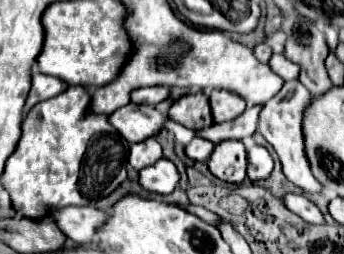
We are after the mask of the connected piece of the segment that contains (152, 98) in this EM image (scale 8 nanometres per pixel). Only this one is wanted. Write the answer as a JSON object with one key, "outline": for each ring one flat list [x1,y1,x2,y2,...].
{"outline":[[154,86,154,88,138,88,132,92,132,102,134,104,150,104,156,106,158,102,166,100,170,96,168,86]]}

